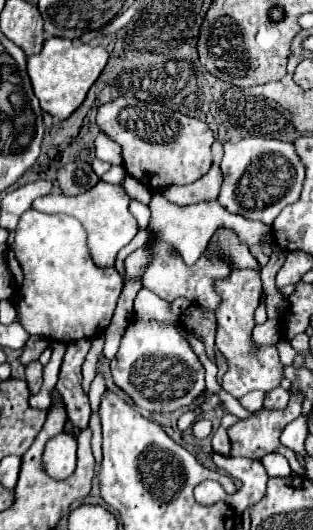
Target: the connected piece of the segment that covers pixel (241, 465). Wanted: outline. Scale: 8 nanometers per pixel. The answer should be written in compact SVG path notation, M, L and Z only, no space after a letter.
M212 454L212 460L218 468L226 470L232 478L238 478L242 482L242 494L250 494L250 506L262 500L266 494L266 480L268 474L262 468L260 460L250 460L250 458L232 458L232 456L220 456Z

